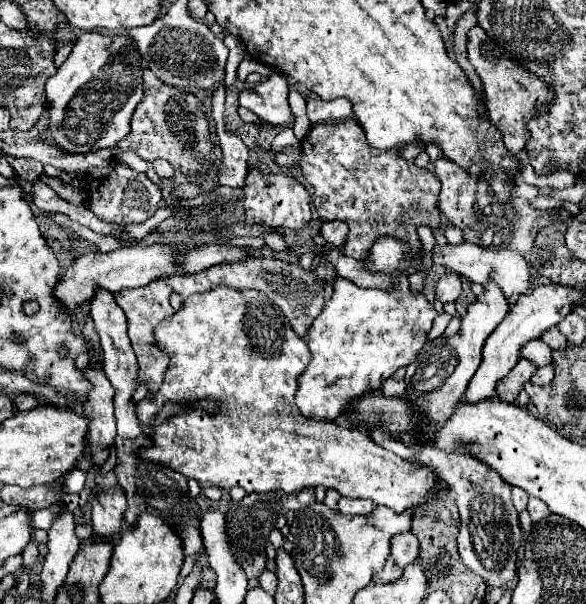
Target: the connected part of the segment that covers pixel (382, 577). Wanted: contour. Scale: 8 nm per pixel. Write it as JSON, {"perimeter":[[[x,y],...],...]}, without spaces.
{"perimeter":[[[388,557],[384,569],[374,573],[374,583],[390,583],[390,581],[396,581],[400,575],[402,575],[402,569],[394,563],[394,559]]]}

